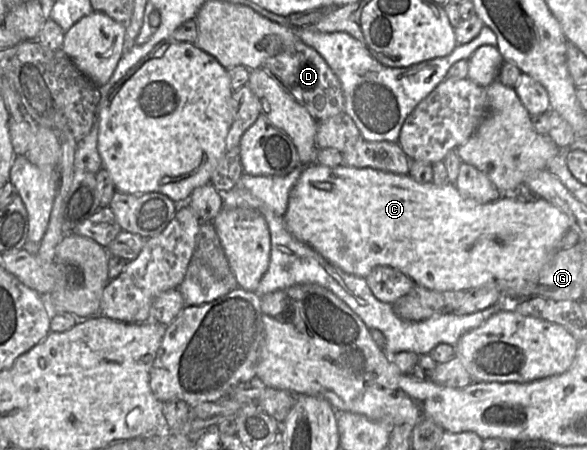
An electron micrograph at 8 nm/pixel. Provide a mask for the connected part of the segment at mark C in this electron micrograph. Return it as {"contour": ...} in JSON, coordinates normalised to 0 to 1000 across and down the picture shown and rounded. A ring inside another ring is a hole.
{"contour":[[[528,364],[528,367],[518,369],[518,376],[514,380],[514,387],[509,400],[506,402],[506,407],[503,409],[503,413],[497,418],[494,427],[491,460],[486,476],[482,478],[482,484],[484,484],[487,504],[506,531],[526,542],[559,580],[562,580],[569,589],[576,591],[588,604],[596,607],[600,611],[624,618],[641,591],[649,591],[649,589],[664,591],[685,602],[688,609],[698,616],[707,631],[717,633],[734,644],[743,644],[743,647],[790,644],[794,647],[794,644],[818,638],[823,633],[845,633],[853,644],[857,658],[865,660],[864,664],[894,664],[898,660],[915,660],[915,658],[908,658],[908,651],[910,651],[910,640],[913,638],[913,631],[918,620],[920,602],[923,600],[925,591],[935,580],[939,567],[951,556],[951,547],[956,531],[964,520],[964,516],[968,516],[973,507],[968,480],[951,458],[923,440],[889,440],[889,438],[877,436],[877,429],[872,429],[869,433],[855,433],[848,444],[842,449],[821,453],[821,451],[814,451],[806,442],[790,440],[789,436],[785,436],[775,409],[768,409],[763,404],[755,411],[743,411],[738,404],[719,409],[707,402],[702,393],[697,391],[697,387],[678,389],[678,387],[661,384],[661,382],[654,382],[654,380],[635,376],[635,373],[603,373],[589,367],[579,367],[574,371],[554,371],[554,369],[545,369],[538,364]]]}

